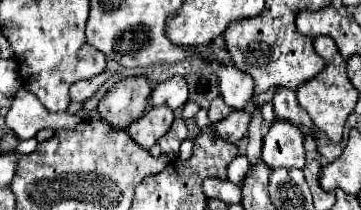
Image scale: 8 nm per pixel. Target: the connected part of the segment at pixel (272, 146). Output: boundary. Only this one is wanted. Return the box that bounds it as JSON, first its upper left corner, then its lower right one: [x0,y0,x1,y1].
[262,120,306,168]

